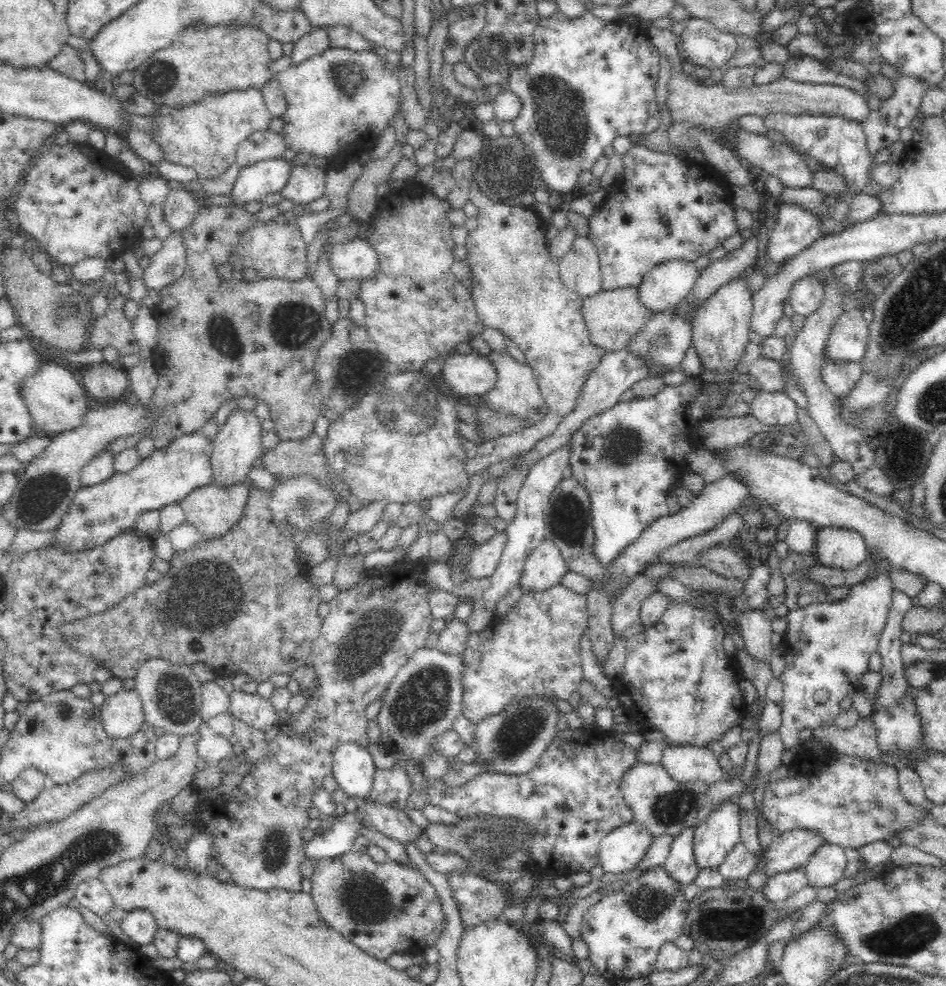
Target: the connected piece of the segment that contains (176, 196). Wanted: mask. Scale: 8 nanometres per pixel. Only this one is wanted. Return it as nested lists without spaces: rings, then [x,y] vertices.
[[[171,187],[166,200],[164,201],[162,212],[163,219],[172,229],[172,232],[180,232],[196,216],[198,207],[194,203],[196,193],[188,191],[186,188]]]

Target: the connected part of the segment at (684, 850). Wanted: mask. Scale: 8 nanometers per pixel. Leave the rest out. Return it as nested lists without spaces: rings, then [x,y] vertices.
[[[695,826],[686,827],[673,836],[669,854],[663,866],[672,878],[680,883],[680,888],[690,884],[700,872],[694,853]]]

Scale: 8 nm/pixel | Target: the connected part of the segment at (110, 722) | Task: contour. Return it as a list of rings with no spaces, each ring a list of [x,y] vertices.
[[[122,689],[105,698],[100,707],[104,733],[112,740],[130,738],[144,726],[142,703],[135,689]]]

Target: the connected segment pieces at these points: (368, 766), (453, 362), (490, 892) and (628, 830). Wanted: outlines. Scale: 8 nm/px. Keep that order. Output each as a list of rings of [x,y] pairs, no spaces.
[[[347,742],[334,749],[331,772],[339,788],[350,797],[368,797],[376,770],[374,757],[368,747],[358,742]]]
[[[472,351],[469,354],[454,353],[445,362],[443,376],[452,394],[460,396],[485,395],[497,382],[498,371],[492,355]]]
[[[452,874],[448,882],[464,930],[501,918],[507,896],[498,884],[475,874]]]
[[[634,820],[613,828],[600,841],[598,865],[606,874],[628,872],[642,860],[652,839],[646,827]]]

